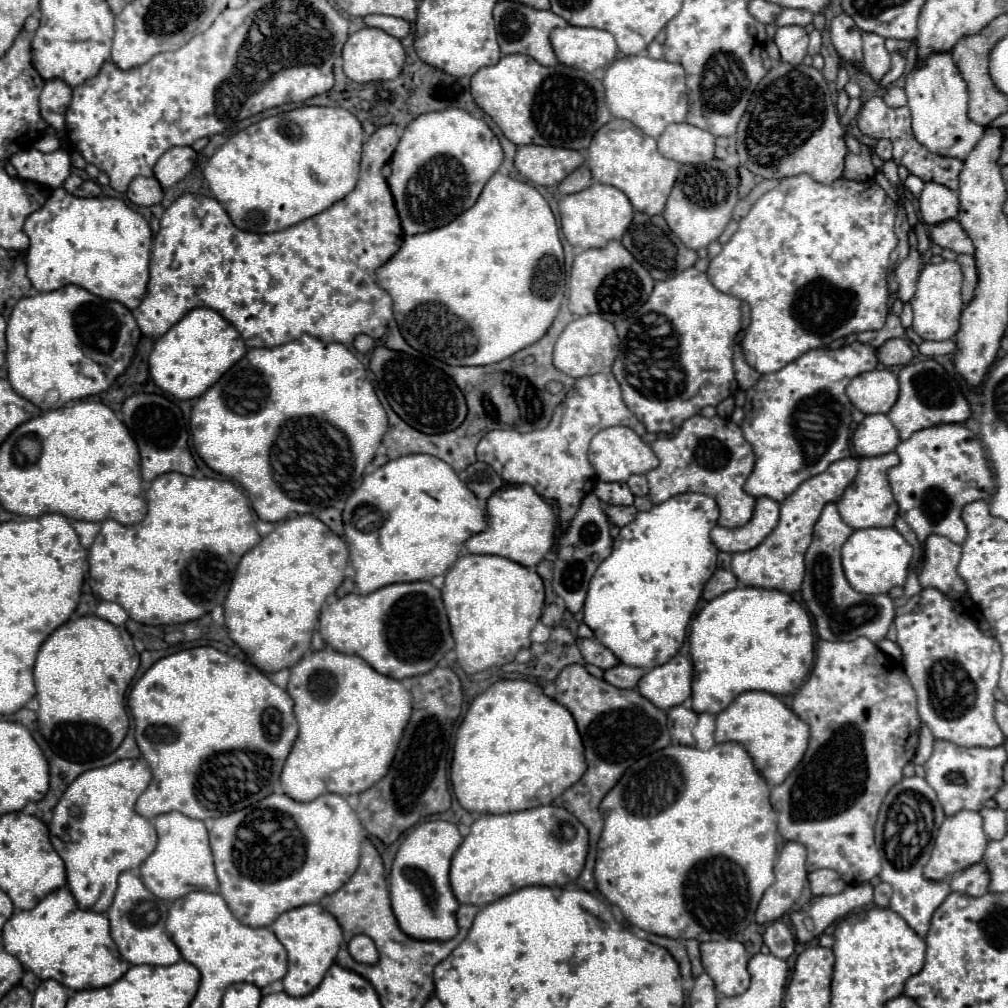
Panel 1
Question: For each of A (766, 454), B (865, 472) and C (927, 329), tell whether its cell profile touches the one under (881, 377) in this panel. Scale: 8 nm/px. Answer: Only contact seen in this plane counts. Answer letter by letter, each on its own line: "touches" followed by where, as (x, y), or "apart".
A: touches (851, 380)
B: apart
C: apart

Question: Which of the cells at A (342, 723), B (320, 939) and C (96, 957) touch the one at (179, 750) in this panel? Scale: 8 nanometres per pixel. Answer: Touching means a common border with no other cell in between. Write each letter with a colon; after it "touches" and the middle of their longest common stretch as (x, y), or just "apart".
A: touches (296, 737)
B: apart
C: apart

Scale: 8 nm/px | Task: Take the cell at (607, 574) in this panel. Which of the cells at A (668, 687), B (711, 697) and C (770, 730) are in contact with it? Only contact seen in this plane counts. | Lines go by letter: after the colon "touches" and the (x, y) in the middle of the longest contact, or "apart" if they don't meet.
A: touches (664, 663)
B: touches (689, 625)
C: apart

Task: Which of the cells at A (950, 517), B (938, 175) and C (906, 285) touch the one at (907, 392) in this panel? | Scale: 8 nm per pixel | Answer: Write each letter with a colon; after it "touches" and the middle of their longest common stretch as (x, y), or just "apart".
A: touches (931, 426)
B: apart
C: apart

